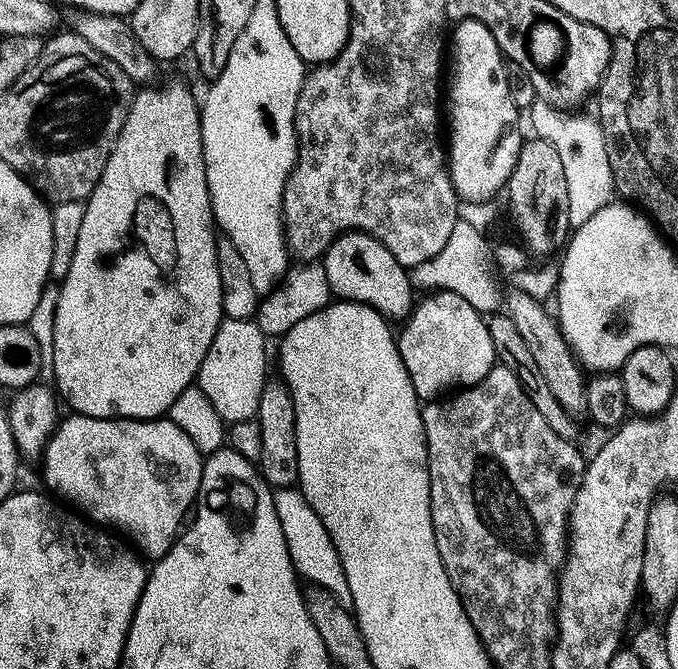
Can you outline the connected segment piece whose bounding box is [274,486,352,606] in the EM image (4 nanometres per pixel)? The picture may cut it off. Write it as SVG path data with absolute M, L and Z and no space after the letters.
M299 487L278 488L274 492L274 510L278 514L278 526L282 526L282 538L286 538L286 550L292 559L292 567L297 577L304 576L309 585L326 590L338 598L338 602L348 606L352 603L350 582L346 582L346 574L342 570L342 562L338 558L338 550L326 534L326 526L322 526L322 518L314 514L314 506L306 502Z

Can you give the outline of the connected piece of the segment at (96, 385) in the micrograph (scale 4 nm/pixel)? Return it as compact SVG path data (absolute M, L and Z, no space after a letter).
M172 80L169 84L157 83L155 86L144 86L135 93L132 104L129 106L127 115L123 117L120 133L114 136L114 150L110 150L110 158L106 162L106 166L102 170L102 178L98 178L98 186L94 186L94 190L89 194L84 204L84 217L82 218L82 226L78 230L78 242L72 247L72 261L68 264L68 273L62 278L59 285L59 296L57 298L57 308L53 320L53 374L55 391L58 393L59 399L69 404L73 413L89 416L90 418L102 418L103 420L111 420L119 418L122 420L155 420L163 417L170 410L170 406L174 406L174 398L178 398L178 394L182 394L182 390L193 387L194 381L200 375L200 367L202 366L202 358L206 358L206 354L210 350L210 342L214 342L216 331L221 320L225 319L224 307L222 306L222 278L218 274L218 254L216 253L216 237L218 235L217 225L214 223L212 214L212 199L208 193L208 183L206 182L206 166L204 165L204 151L202 150L202 130L200 129L200 104L198 96L195 96L186 85L180 80Z

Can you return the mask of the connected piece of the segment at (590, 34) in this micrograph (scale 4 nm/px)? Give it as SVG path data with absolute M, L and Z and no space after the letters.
M578 19L564 20L562 30L566 47L570 49L566 64L528 64L522 46L522 35L510 36L510 22L498 28L491 28L490 32L494 35L494 40L505 59L523 69L530 82L533 82L539 101L546 102L553 108L574 110L581 107L578 105L589 96L591 90L593 93L604 79L609 58L612 56L612 44L609 42L609 36L600 27L594 27L593 24L583 23Z

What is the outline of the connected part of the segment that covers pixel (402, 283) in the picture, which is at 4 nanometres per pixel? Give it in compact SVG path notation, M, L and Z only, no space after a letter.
M344 232L324 251L322 263L333 297L355 304L369 304L393 321L403 321L411 313L414 287L409 269L402 267L378 238L365 232Z

